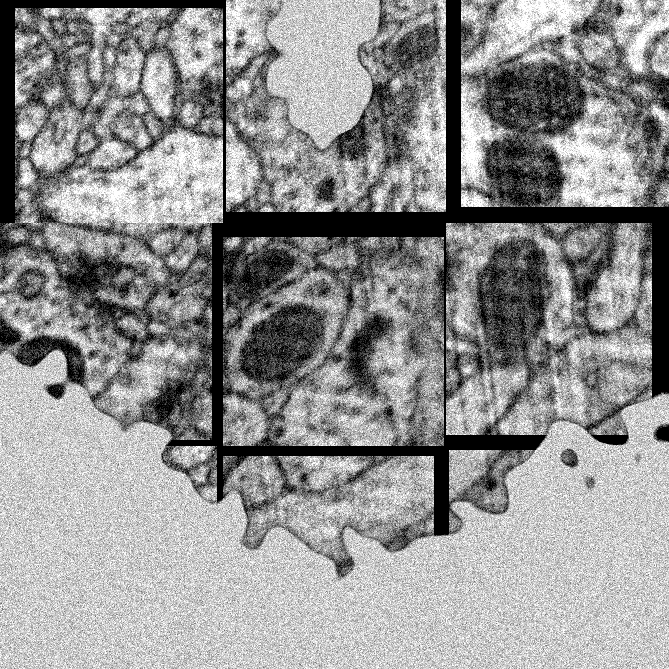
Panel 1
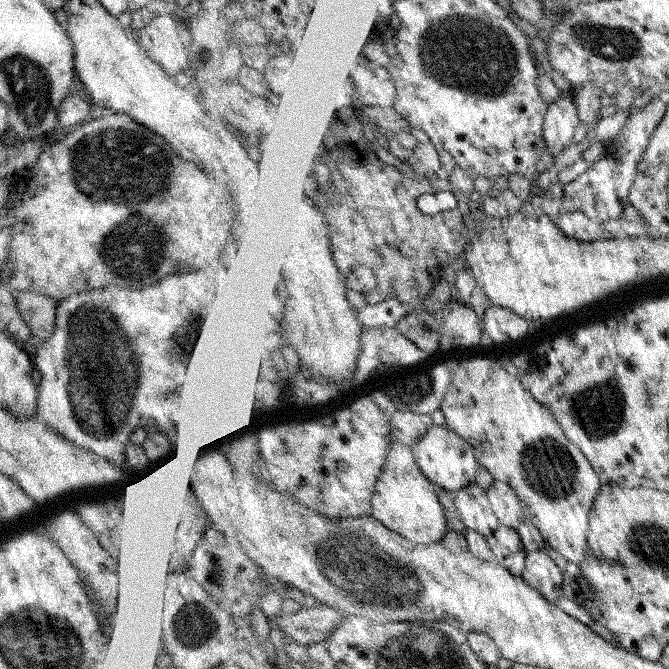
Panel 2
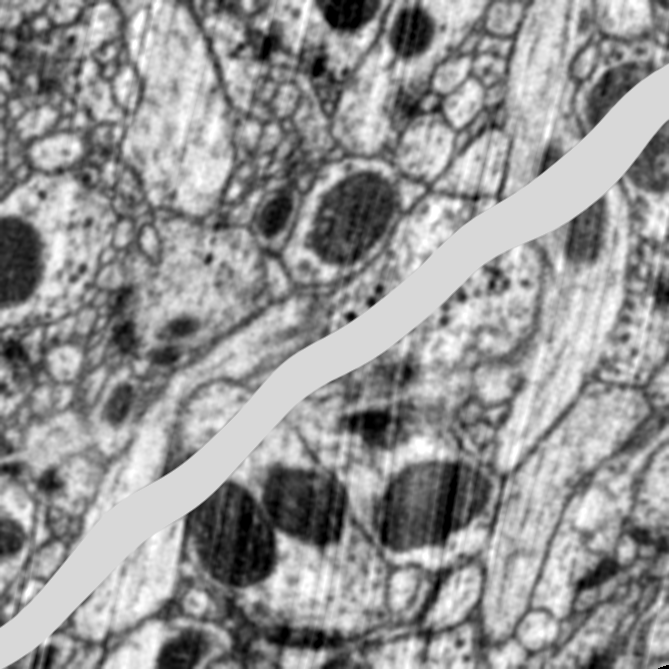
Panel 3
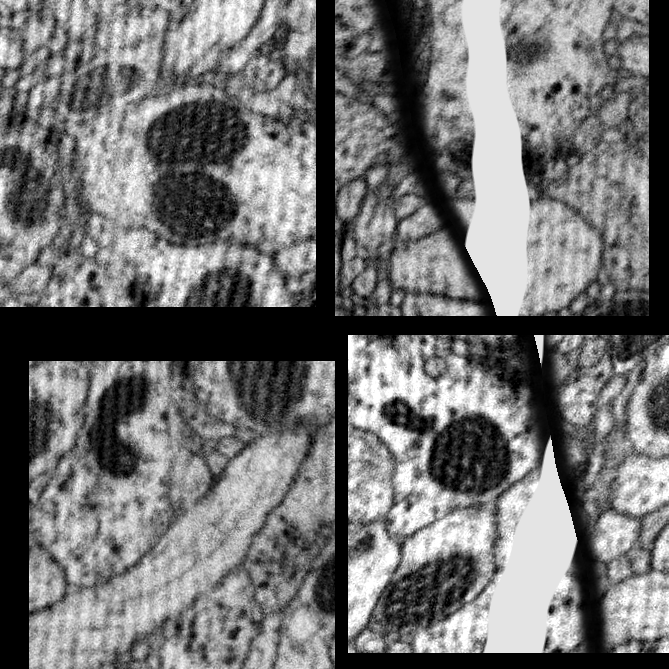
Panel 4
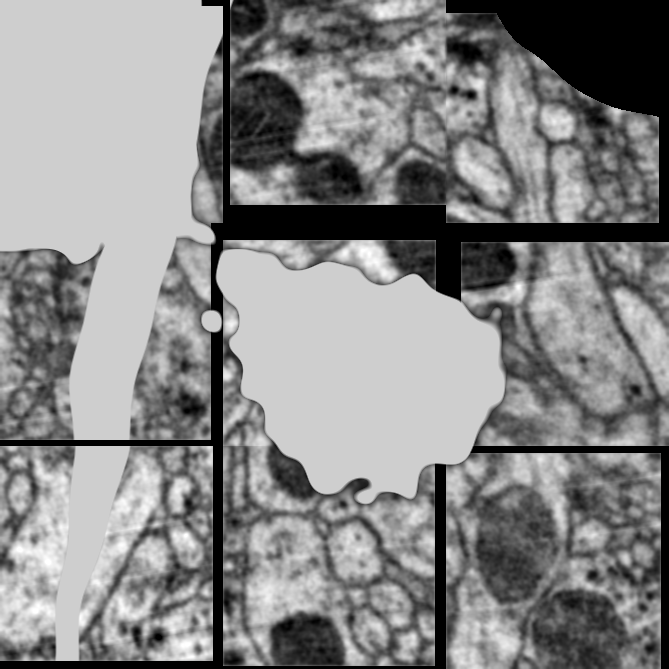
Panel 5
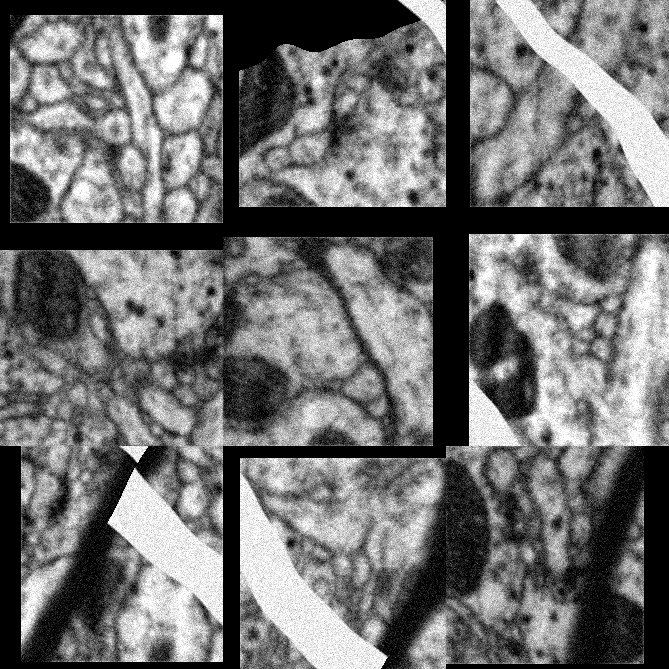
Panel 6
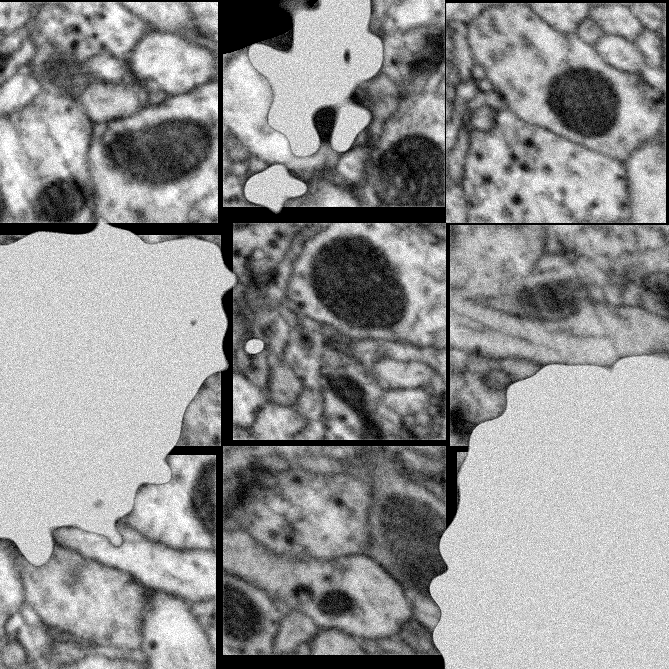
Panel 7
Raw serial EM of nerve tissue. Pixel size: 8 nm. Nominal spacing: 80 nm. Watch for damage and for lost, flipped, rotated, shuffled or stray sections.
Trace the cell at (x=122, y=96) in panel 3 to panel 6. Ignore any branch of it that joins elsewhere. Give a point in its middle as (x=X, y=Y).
(x=578, y=461)

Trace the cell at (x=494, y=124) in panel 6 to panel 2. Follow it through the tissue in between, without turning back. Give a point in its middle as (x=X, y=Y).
(x=405, y=503)

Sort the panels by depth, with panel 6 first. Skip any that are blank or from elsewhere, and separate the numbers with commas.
6, 4, 1, 3, 2, 5, 7

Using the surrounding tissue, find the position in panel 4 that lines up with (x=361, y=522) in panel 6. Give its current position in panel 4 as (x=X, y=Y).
(x=93, y=5)

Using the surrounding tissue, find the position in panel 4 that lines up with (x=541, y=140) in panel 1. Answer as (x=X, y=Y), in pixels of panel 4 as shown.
(x=211, y=174)

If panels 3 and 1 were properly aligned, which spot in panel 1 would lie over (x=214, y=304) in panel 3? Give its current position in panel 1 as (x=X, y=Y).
(x=341, y=164)

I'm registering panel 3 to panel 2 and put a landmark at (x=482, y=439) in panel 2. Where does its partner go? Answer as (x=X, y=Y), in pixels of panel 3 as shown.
(x=400, y=109)

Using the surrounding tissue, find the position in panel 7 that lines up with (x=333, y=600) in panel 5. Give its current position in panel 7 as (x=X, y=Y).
(x=569, y=47)

